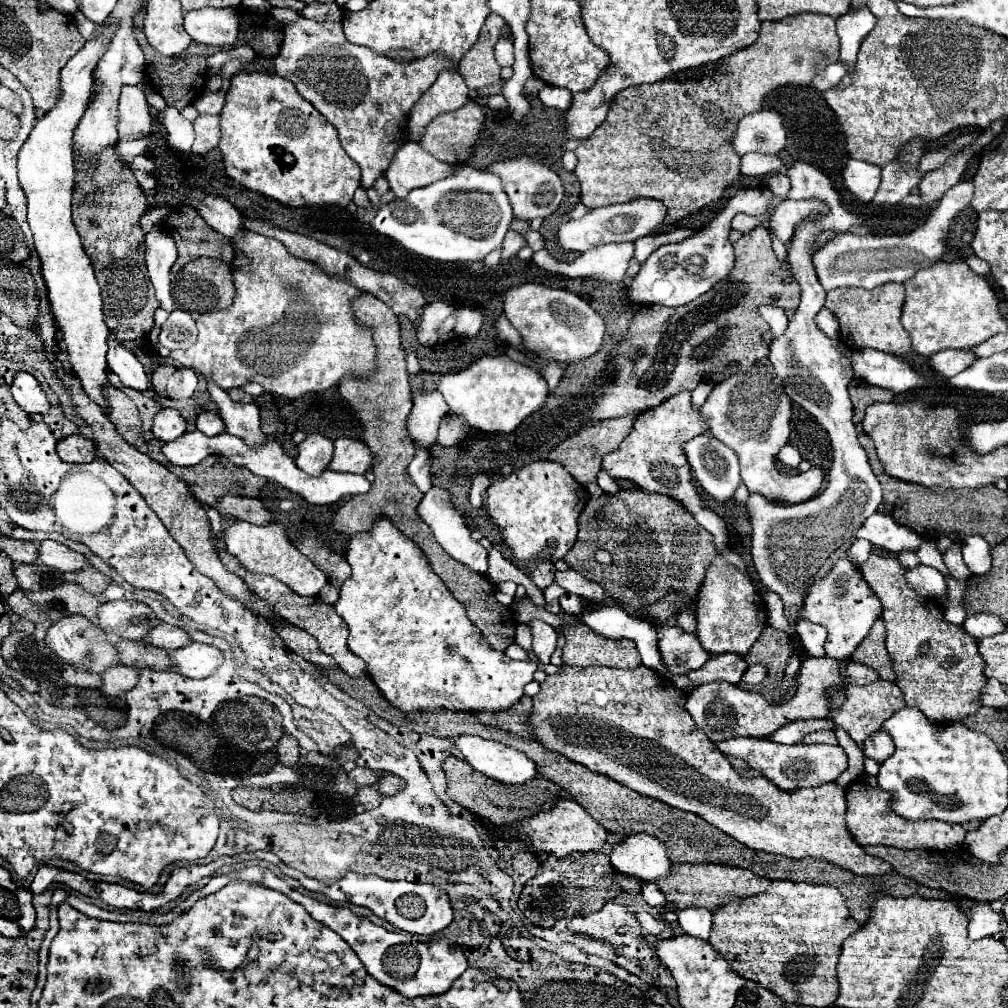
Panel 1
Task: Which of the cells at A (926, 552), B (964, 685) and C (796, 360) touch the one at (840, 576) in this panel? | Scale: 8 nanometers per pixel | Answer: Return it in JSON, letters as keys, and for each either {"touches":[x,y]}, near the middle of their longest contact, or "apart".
{"A":"apart","B":{"touches":[870,590]},"C":{"touches":[800,607]}}

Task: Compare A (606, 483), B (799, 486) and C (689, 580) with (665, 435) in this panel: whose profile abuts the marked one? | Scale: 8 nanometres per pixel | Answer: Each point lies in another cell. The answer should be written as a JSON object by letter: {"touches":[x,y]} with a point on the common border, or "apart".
{"A":{"touches":[609,473]},"B":{"touches":[704,420]},"C":{"touches":[686,510]}}

